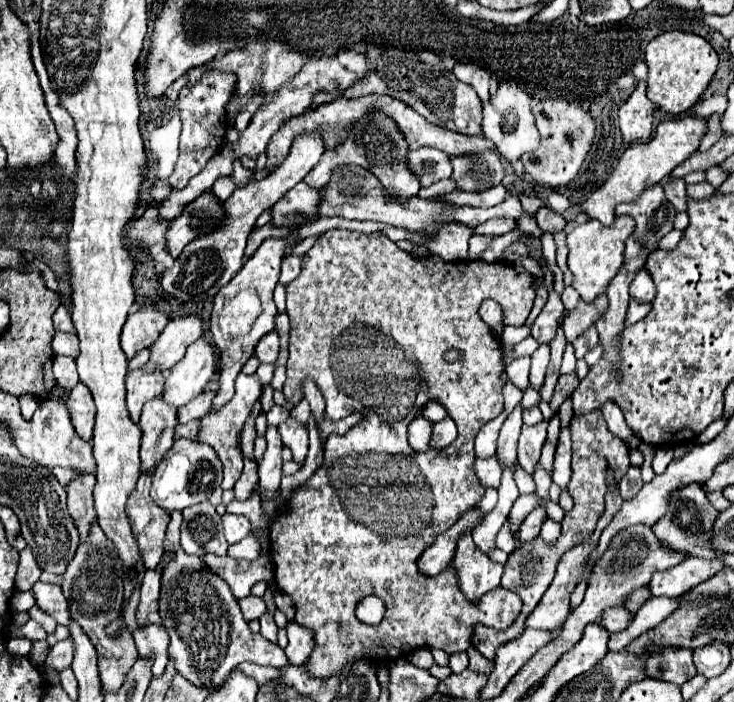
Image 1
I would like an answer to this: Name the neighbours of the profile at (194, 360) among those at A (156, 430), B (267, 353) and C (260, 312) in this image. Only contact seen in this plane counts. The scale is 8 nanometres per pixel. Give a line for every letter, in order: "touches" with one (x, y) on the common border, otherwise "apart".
A: touches (168, 402)
B: apart
C: touches (217, 353)

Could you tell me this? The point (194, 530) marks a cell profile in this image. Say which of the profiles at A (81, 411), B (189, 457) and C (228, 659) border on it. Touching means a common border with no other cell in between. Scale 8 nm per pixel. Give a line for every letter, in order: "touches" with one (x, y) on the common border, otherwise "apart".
A: apart
B: touches (195, 504)
C: touches (179, 537)

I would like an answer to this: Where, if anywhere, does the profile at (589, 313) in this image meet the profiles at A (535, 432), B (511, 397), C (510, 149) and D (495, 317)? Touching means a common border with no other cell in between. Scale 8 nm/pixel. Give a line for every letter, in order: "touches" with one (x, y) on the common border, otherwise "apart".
A: apart
B: apart
C: apart
D: apart

